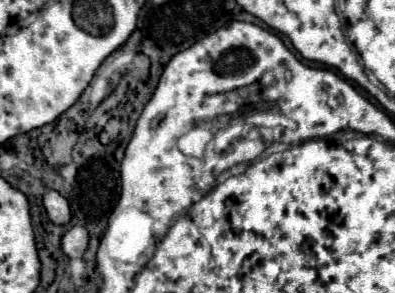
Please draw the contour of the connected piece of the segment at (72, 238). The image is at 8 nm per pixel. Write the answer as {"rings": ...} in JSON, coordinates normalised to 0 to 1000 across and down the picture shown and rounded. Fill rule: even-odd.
{"rings":[[[180,771],[154,812],[154,846],[175,881],[210,881],[220,833],[225,833],[225,799],[210,771]]]}

